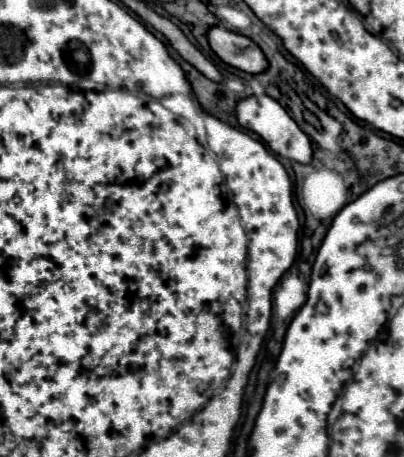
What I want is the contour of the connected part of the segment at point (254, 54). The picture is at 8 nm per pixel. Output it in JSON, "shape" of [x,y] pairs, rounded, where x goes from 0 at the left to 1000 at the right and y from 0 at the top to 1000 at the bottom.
{"shape":[[[530,55],[515,63],[515,94],[554,138],[584,151],[599,151],[609,160],[649,160],[663,147],[663,133],[644,103],[594,72]]]}

